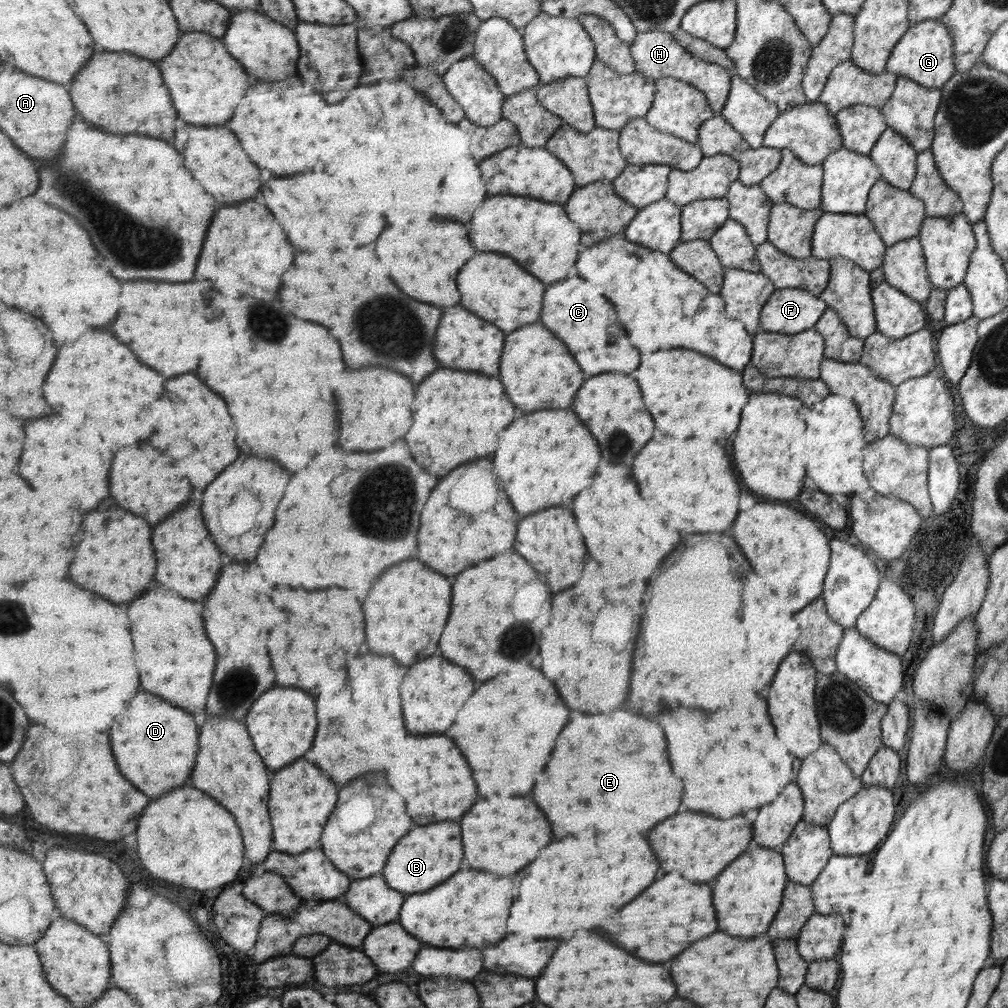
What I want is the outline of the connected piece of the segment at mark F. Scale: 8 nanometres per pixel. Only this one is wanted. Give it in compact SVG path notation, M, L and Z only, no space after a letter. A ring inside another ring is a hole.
M775 289L762 306L759 330L786 335L806 331L812 328L825 309L826 304L819 297L804 290Z

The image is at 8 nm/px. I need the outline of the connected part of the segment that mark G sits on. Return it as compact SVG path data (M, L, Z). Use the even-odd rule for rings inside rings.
M939 17L919 21L907 27L893 45L885 61L884 71L896 77L913 80L926 88L940 89L953 76L956 69L953 66L953 41L947 33L947 27L939 21Z

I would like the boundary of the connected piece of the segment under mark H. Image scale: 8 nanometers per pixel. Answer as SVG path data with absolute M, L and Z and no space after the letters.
M643 32L638 33L637 38L631 44L632 54L635 57L637 70L653 78L656 82L661 78L673 77L694 85L706 96L711 112L719 115L725 107L730 95L730 76L732 72L727 72L720 68L718 64L709 63L695 57L685 45L675 39L671 32Z

